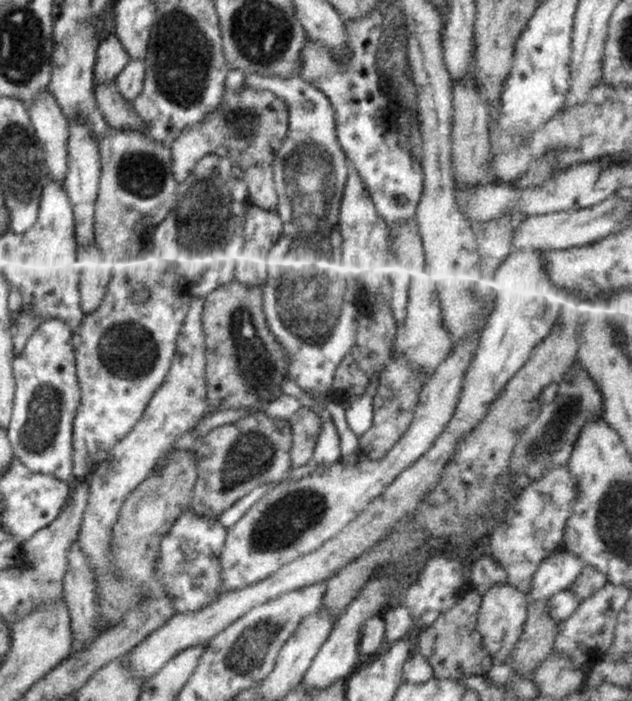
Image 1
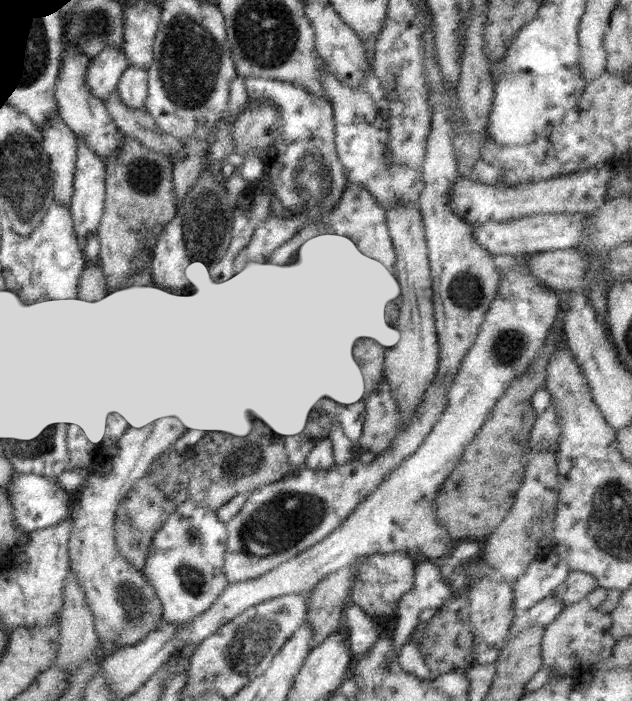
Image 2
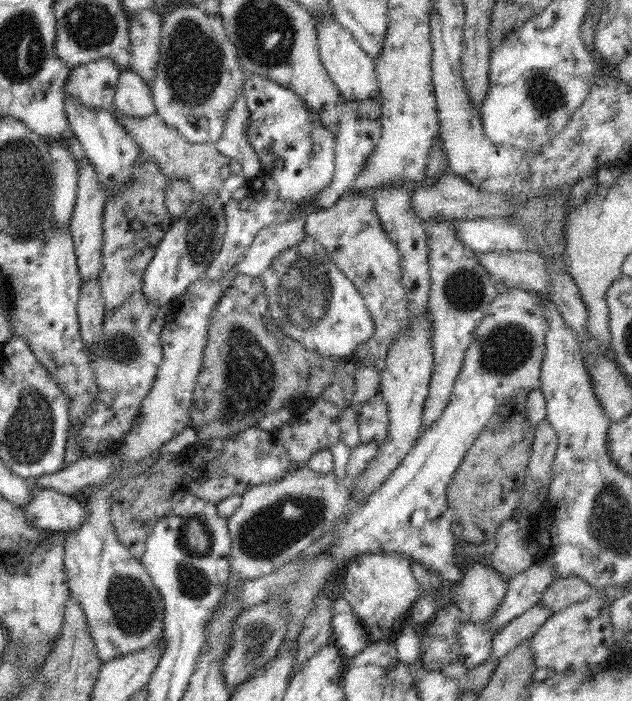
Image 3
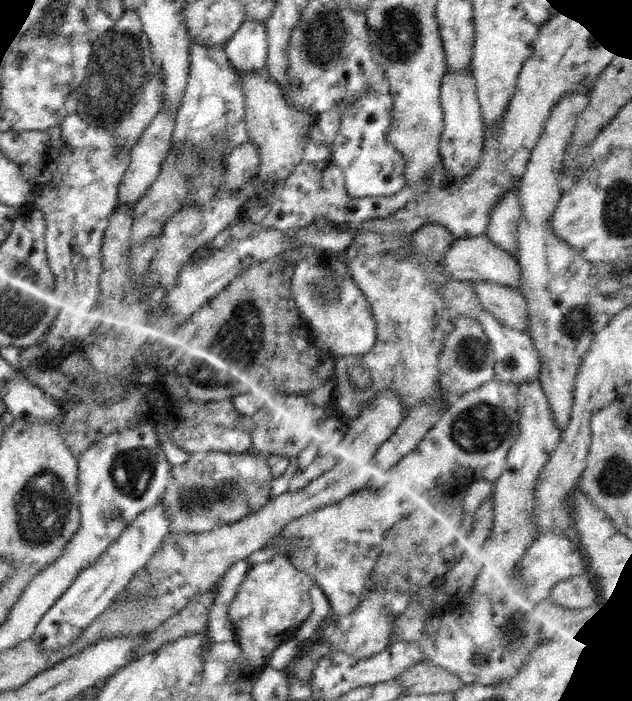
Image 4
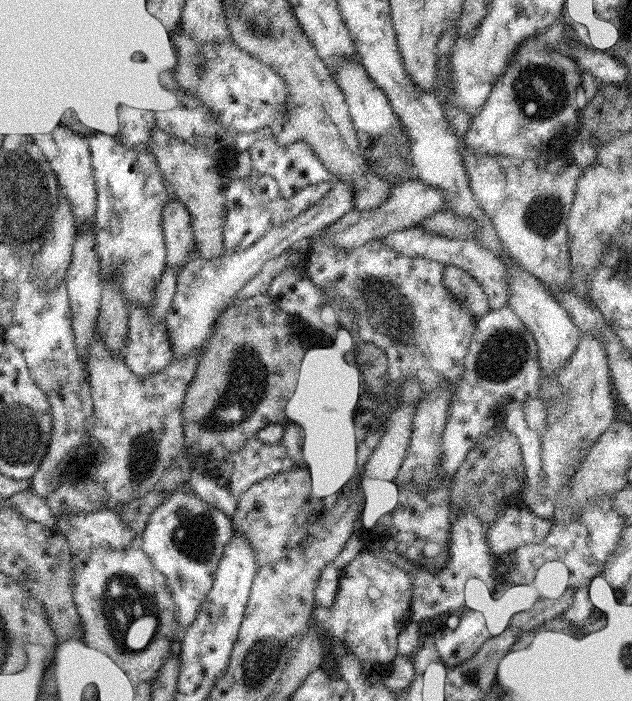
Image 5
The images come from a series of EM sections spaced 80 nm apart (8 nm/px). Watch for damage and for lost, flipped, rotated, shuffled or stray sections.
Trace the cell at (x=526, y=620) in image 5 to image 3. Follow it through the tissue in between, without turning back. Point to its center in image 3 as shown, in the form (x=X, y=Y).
(x=564, y=592)

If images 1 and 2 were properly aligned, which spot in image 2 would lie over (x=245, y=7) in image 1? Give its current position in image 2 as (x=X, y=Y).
(x=249, y=7)

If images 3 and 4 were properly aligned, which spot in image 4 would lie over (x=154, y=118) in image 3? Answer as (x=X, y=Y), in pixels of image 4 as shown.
(x=263, y=68)

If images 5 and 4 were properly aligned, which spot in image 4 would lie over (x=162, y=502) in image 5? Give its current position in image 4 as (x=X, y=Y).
(x=117, y=425)

